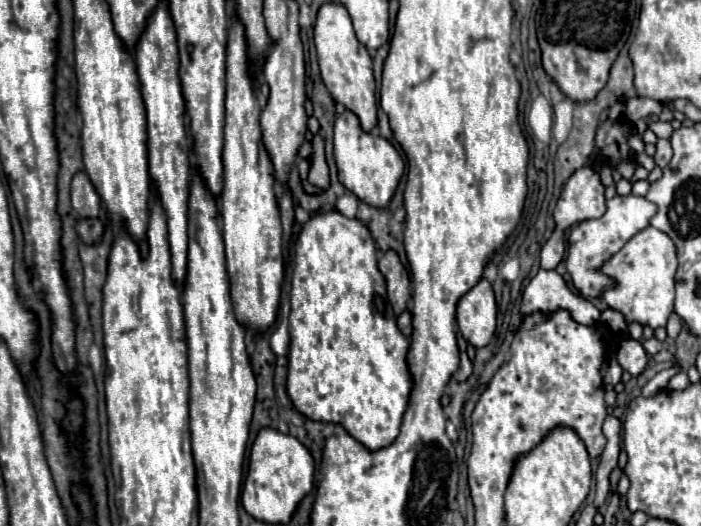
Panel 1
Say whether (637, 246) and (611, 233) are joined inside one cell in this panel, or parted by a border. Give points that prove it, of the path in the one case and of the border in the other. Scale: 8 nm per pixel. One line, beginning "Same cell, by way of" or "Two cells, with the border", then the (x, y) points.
Two cells, with the border (608, 276), (602, 273), (602, 267), (618, 251), (621, 251), (624, 245), (636, 233), (640, 233), (640, 231), (650, 226)

